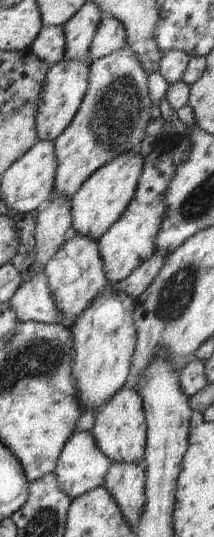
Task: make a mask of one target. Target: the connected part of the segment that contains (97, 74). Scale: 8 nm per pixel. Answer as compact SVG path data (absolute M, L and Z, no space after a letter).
M127 43L119 51L111 55L90 61L89 67L90 81L82 105L78 109L74 120L62 131L62 135L54 141L58 167L54 179L54 191L52 191L49 201L56 199L56 197L68 197L71 199L94 171L110 164L120 155L138 149L145 138L146 128L151 120L153 105L151 104L147 85L147 74Z

